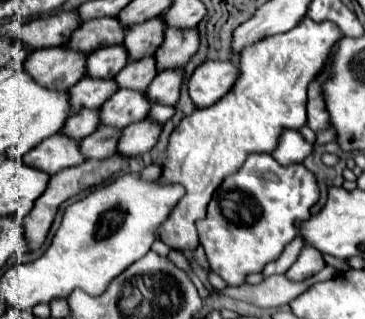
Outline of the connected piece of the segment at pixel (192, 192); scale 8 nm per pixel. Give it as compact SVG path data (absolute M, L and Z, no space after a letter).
M303 18L293 30L263 38L241 52L239 78L233 90L213 106L185 116L171 134L161 182L179 182L187 192L157 230L157 238L179 250L193 250L199 244L195 222L205 216L207 204L223 178L235 174L247 154L271 154L285 130L299 130L307 124L307 86L323 70L327 54L339 38L337 24Z

